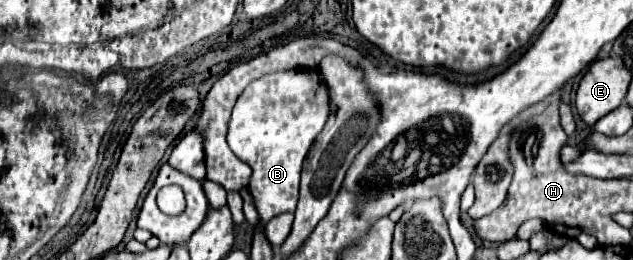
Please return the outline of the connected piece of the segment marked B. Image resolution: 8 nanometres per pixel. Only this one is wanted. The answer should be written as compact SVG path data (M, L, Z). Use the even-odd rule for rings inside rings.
M285 69L251 81L239 95L227 131L231 151L251 169L249 193L263 223L281 213L293 213L299 195L303 159L329 117L331 97L319 69Z

